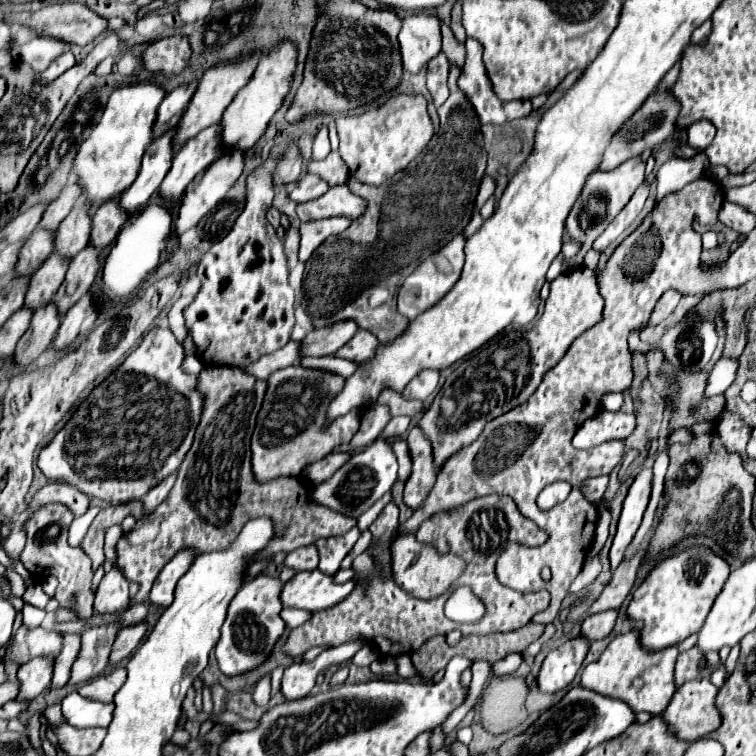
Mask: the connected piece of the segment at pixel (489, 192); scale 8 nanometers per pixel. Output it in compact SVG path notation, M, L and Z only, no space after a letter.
M484 175L482 183L480 183L480 191L478 191L478 197L476 197L476 205L484 205L492 195L494 195L494 189L496 189L496 181L494 177L490 175Z

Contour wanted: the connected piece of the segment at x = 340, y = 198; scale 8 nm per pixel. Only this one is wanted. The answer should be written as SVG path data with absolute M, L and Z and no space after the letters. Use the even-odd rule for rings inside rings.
M332 187L322 197L300 203L296 207L300 221L320 221L330 217L348 217L358 219L366 211L366 199L352 195L348 187Z

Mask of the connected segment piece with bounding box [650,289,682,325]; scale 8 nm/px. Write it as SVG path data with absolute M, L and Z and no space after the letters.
M668 289L662 297L660 297L660 301L656 303L656 311L652 313L652 319L650 319L650 325L658 325L660 321L664 321L672 311L674 311L674 307L678 305L678 301L680 301L680 293L678 291L674 291L674 289Z

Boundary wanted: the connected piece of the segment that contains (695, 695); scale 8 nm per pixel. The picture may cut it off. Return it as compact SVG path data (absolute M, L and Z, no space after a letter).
M692 679L688 683L684 683L682 687L678 687L670 705L668 705L668 709L662 715L670 733L680 741L690 741L692 743L696 739L706 737L708 733L716 731L722 723L722 715L718 713L716 705L714 705L716 693L718 693L718 689L710 683L710 679Z

